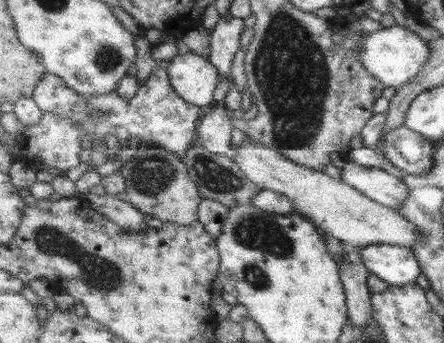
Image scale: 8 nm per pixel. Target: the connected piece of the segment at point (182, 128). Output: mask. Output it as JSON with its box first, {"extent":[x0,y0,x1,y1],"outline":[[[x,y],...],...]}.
{"extent":[32,66,205,157],"outline":[[[158,66],[154,70],[153,76],[140,85],[138,95],[130,101],[123,100],[115,93],[95,96],[94,99],[88,99],[86,102],[85,96],[74,93],[64,85],[60,77],[51,73],[47,73],[38,84],[32,98],[44,113],[50,112],[67,118],[74,117],[71,120],[80,122],[92,136],[116,134],[120,143],[136,137],[143,145],[158,146],[184,157],[198,141],[196,135],[205,109],[191,104],[177,94],[171,85],[166,68]]]}

